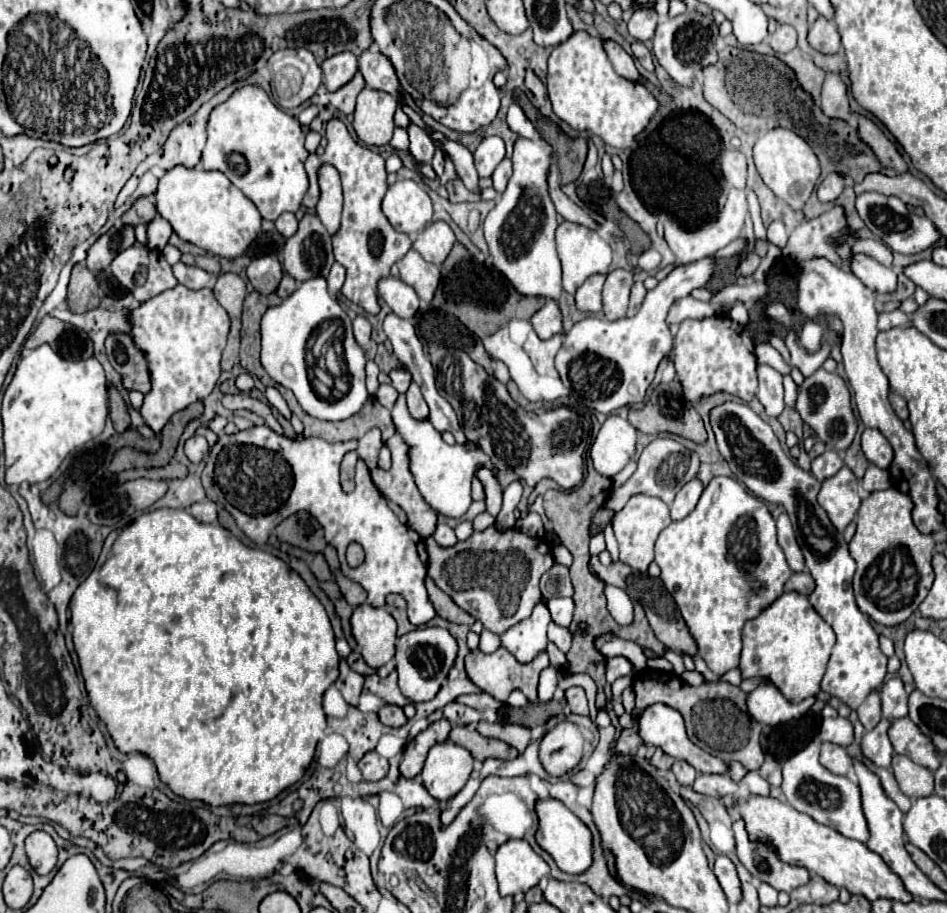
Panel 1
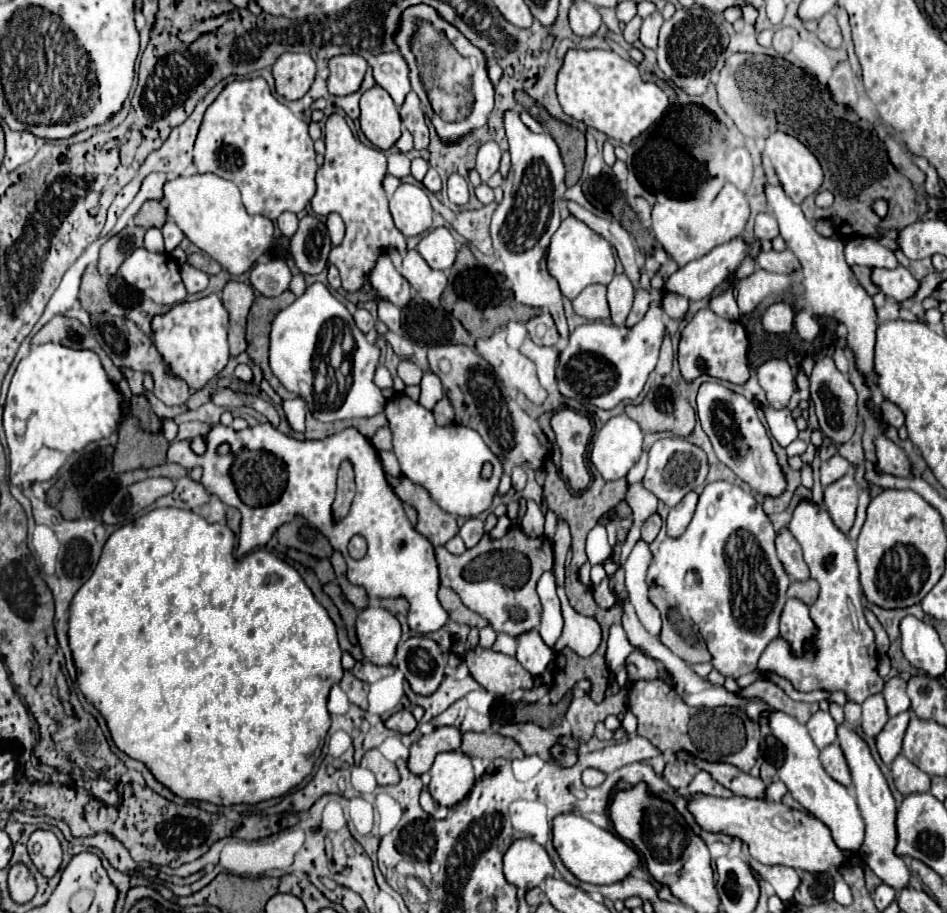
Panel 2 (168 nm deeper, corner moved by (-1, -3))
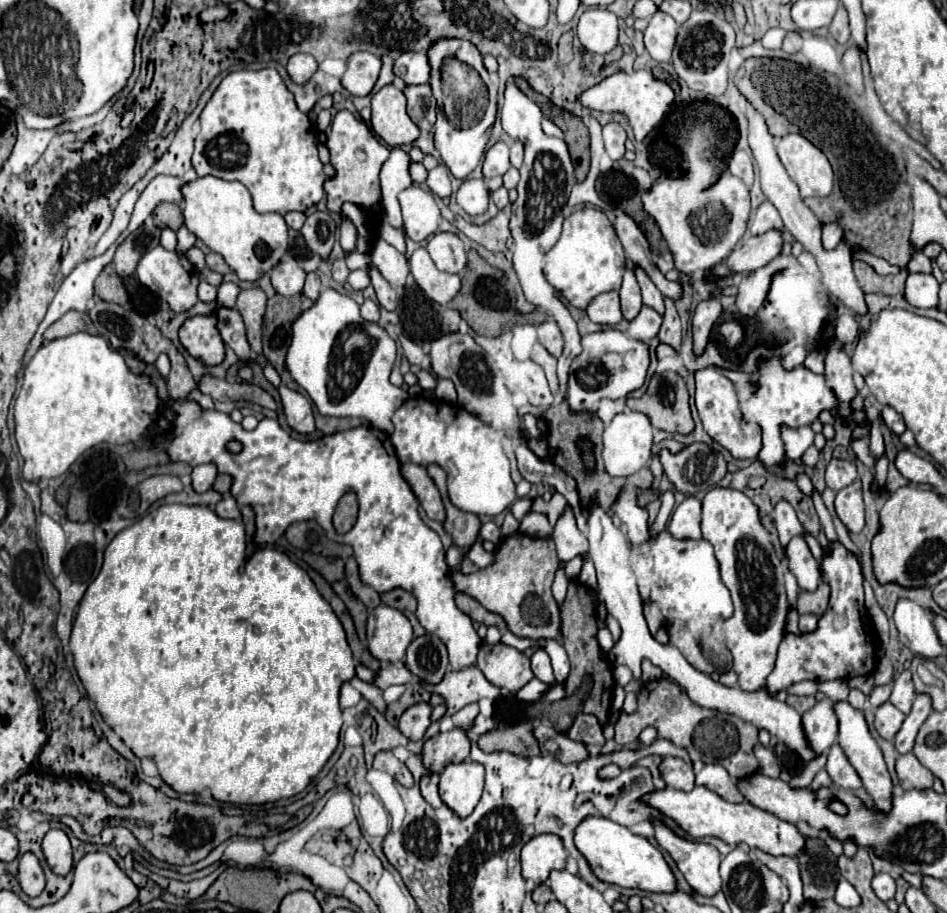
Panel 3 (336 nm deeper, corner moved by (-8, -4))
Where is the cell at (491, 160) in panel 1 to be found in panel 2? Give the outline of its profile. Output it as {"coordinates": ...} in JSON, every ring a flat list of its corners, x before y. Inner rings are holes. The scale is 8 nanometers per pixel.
{"coordinates":[[494,141,484,143,478,149,478,157,476,157,476,171,480,173,480,179,486,183,498,171,498,165,500,165,500,147,498,147,498,143,494,143]]}

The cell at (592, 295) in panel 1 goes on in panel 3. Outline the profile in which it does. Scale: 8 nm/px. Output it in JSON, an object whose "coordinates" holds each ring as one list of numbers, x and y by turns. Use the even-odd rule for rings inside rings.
{"coordinates":[[603,292,591,300,587,308,587,316,601,326,613,326,623,320,619,306,619,292]]}

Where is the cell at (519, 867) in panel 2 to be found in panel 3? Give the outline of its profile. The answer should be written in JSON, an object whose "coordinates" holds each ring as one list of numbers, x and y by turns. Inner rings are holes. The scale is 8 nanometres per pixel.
{"coordinates":[[555,834,533,836,521,850,523,878,541,884,549,878,551,870,563,870,567,862,567,852,563,840]]}

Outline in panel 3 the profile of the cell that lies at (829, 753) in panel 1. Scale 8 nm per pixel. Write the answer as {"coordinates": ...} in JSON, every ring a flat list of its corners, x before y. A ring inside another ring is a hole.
{"coordinates":[[833,744,829,754,827,754,827,766,825,770,829,772,829,778,833,780,833,784,841,790,857,790,863,786,859,774,855,772,855,768,851,766,851,762,847,760,847,756,843,754,839,744]]}

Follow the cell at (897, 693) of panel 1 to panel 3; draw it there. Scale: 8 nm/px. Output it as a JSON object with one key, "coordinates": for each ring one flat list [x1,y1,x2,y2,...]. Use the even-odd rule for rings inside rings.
{"coordinates":[[903,670,899,674,899,678,893,682,893,692,891,692,891,704,897,706,903,714,907,714,911,710,911,704,915,700,915,688,911,682,911,672]]}

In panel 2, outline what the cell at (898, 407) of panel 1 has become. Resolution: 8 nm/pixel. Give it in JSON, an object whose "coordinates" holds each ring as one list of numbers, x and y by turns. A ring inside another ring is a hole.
{"coordinates":[[882,401,880,409,882,409,884,419,886,419,886,421,888,421,892,427,900,429,900,427,904,425,904,413,900,411,900,407,898,407,898,405,894,405,892,401]]}

